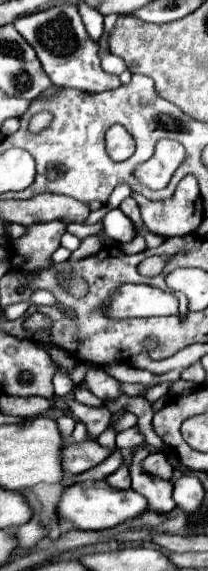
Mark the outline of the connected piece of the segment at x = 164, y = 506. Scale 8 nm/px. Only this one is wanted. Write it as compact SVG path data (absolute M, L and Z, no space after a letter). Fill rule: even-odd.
M143 446L143 448L137 448L135 450L135 456L133 456L133 464L131 464L131 488L135 492L139 492L141 496L147 498L147 504L149 504L149 510L155 510L155 512L171 512L175 508L175 502L171 500L171 482L169 480L159 480L155 476L147 476L139 464L141 460L149 454L149 450Z

